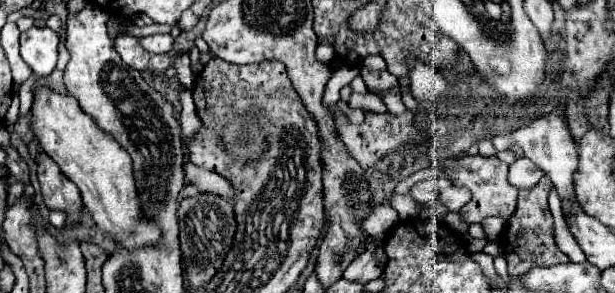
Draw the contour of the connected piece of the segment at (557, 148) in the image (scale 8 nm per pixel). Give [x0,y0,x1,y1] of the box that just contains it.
[492,113,578,201]

